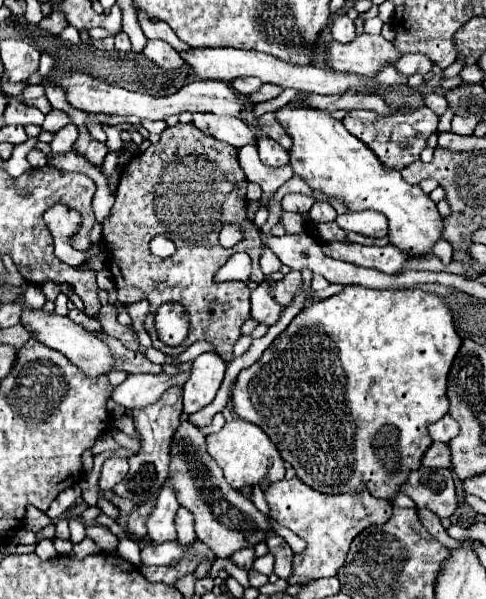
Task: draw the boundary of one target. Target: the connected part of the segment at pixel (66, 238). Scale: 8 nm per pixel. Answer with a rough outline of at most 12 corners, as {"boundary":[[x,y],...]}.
{"boundary":[[64,204],[44,214],[56,256],[68,266],[102,252],[94,244],[88,256],[72,248],[82,216]]}

